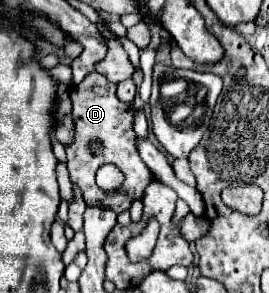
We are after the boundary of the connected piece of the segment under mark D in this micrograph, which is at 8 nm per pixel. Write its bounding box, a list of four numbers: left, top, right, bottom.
[64,72,154,214]

